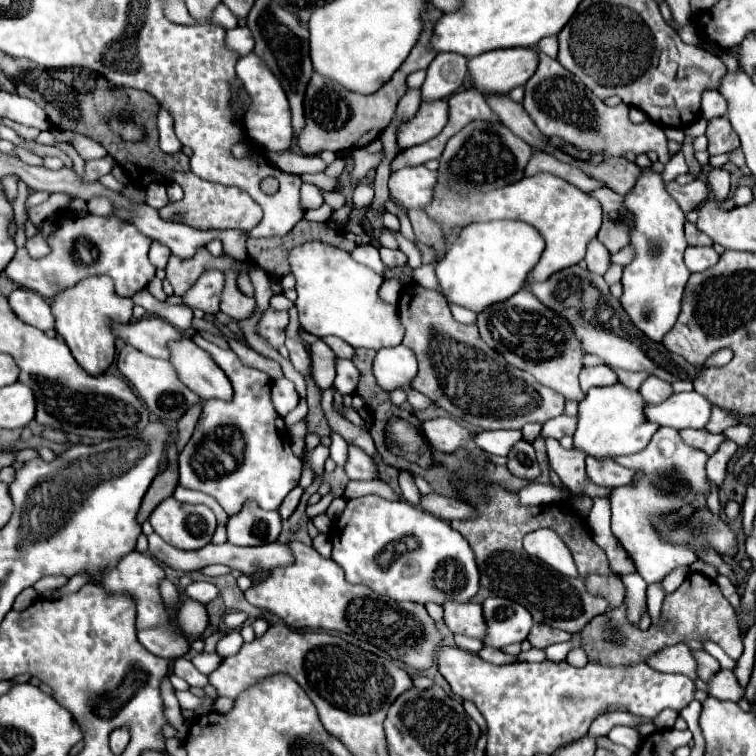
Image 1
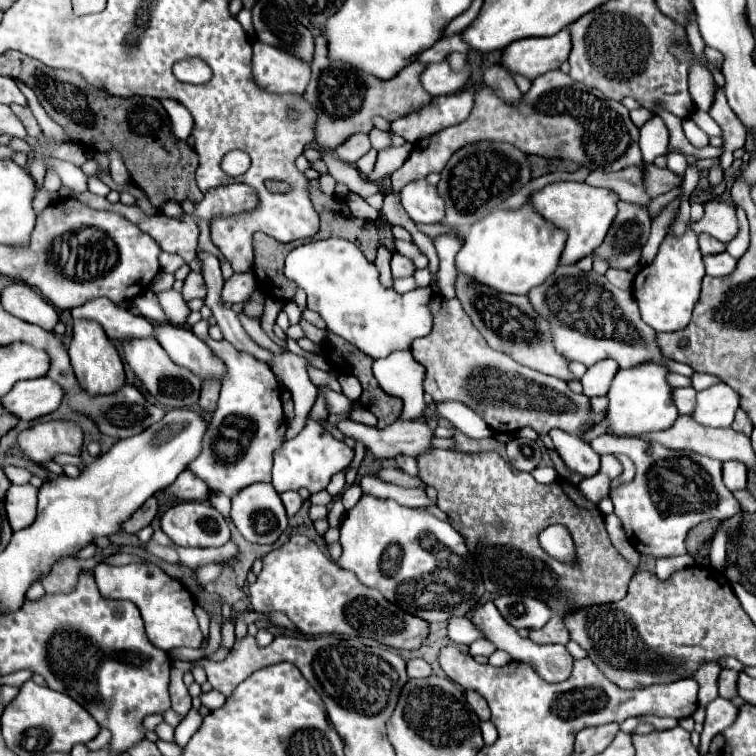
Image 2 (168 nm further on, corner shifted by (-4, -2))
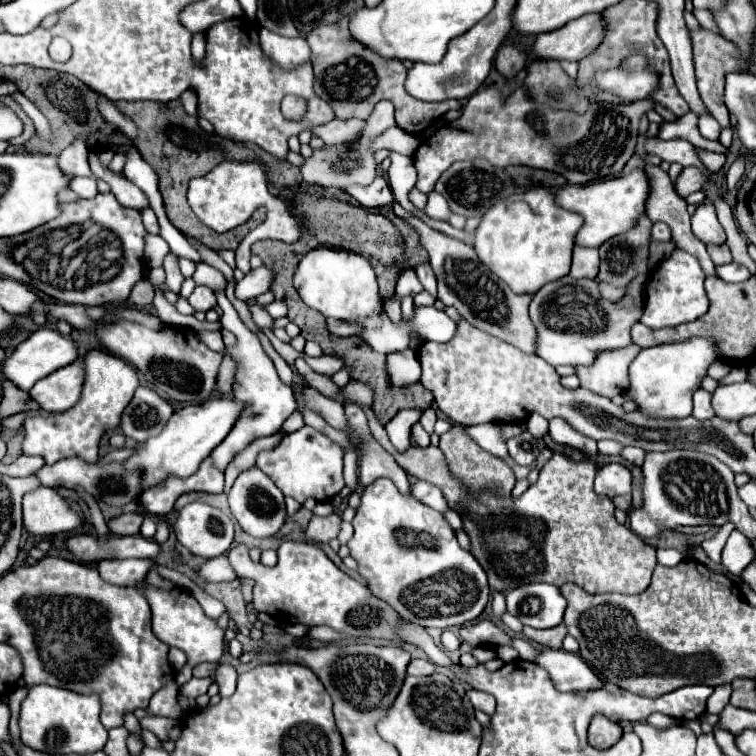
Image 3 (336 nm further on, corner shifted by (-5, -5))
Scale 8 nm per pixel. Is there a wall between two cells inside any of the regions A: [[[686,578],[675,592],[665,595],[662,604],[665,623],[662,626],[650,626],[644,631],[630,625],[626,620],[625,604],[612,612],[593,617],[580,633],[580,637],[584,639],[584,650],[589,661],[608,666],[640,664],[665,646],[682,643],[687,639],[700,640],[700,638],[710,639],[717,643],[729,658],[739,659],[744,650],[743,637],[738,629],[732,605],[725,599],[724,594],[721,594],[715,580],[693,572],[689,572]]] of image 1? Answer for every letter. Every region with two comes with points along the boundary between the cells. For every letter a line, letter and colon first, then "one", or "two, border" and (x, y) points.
A: one

